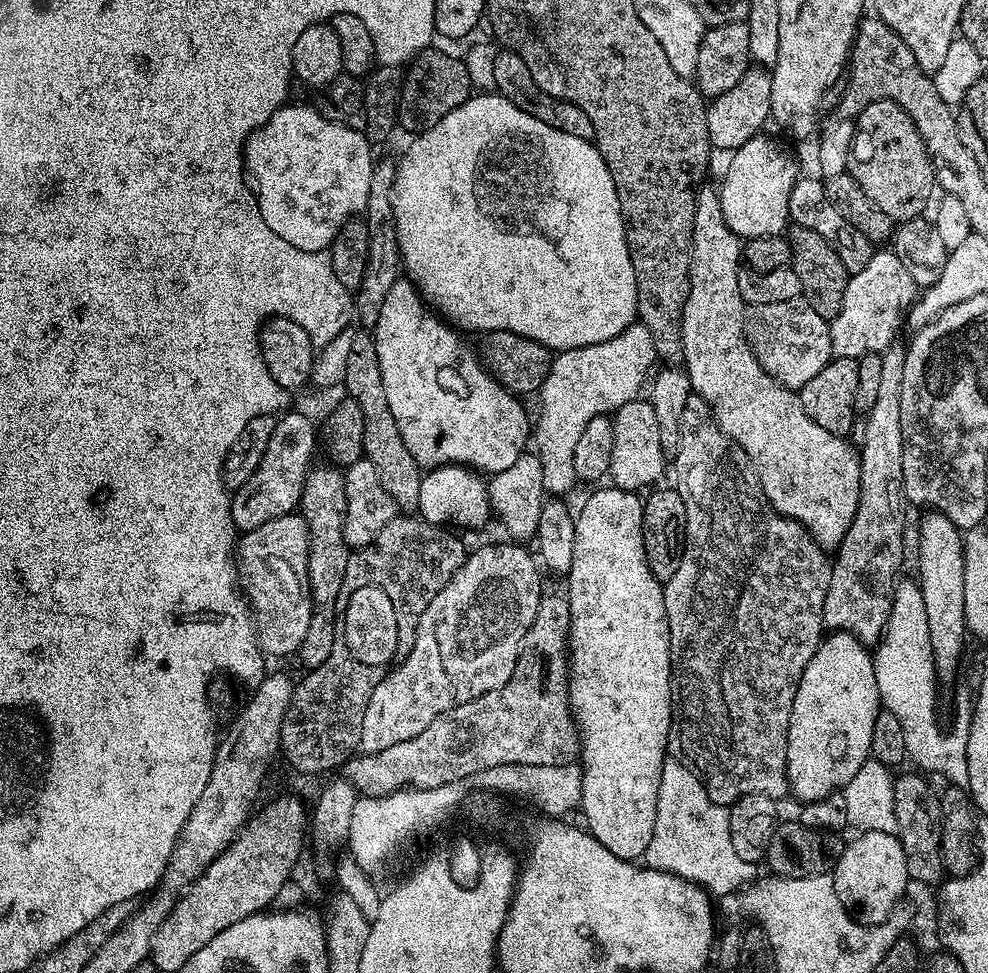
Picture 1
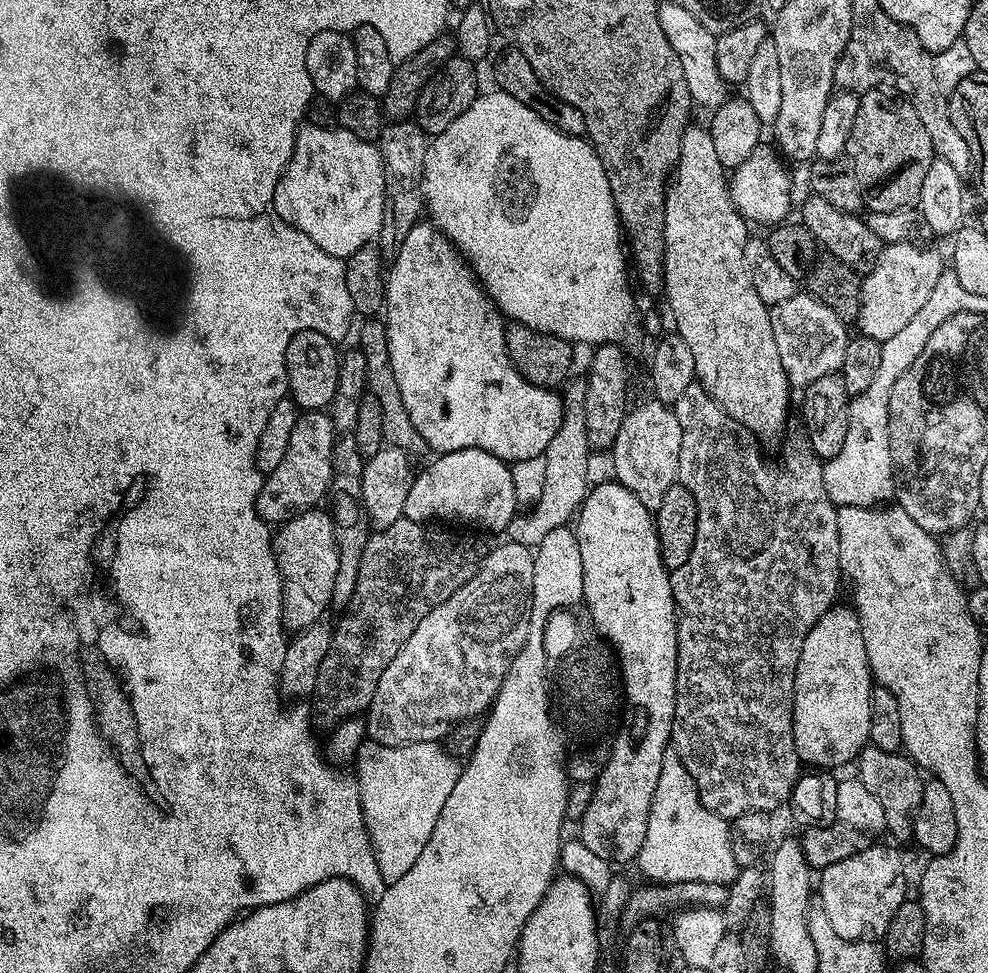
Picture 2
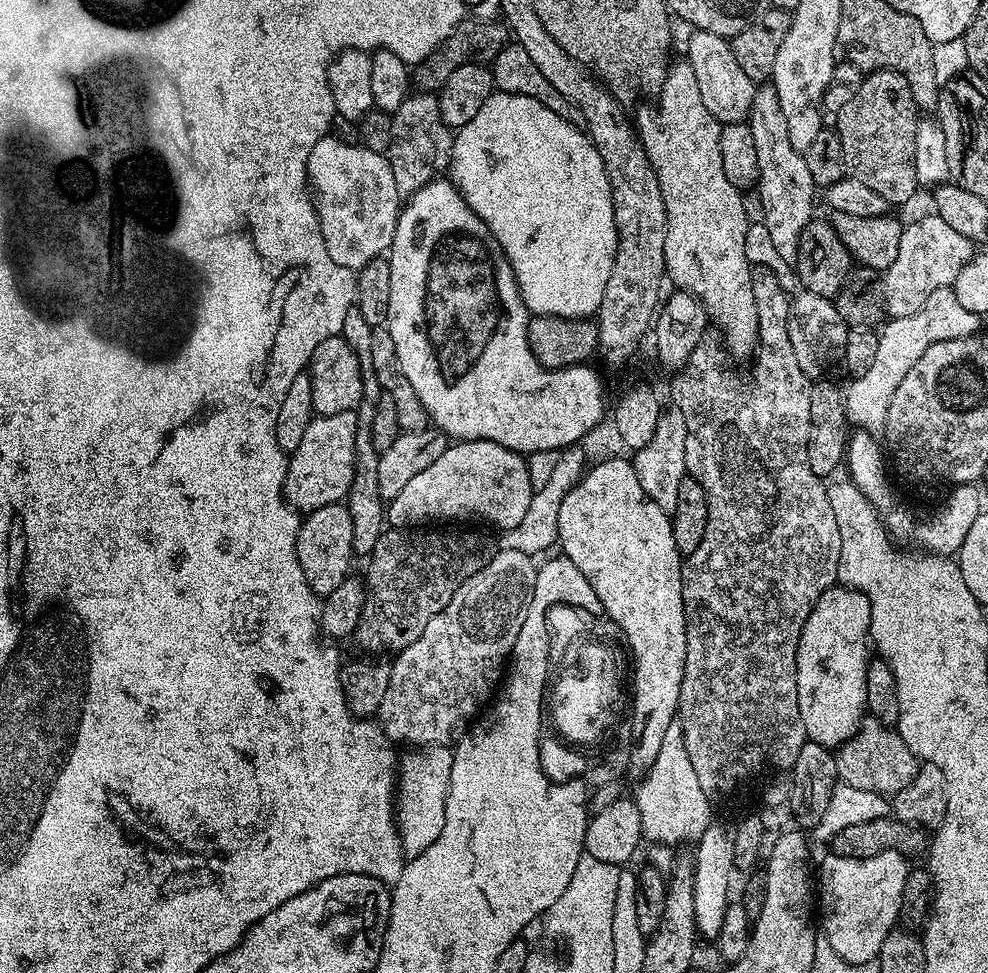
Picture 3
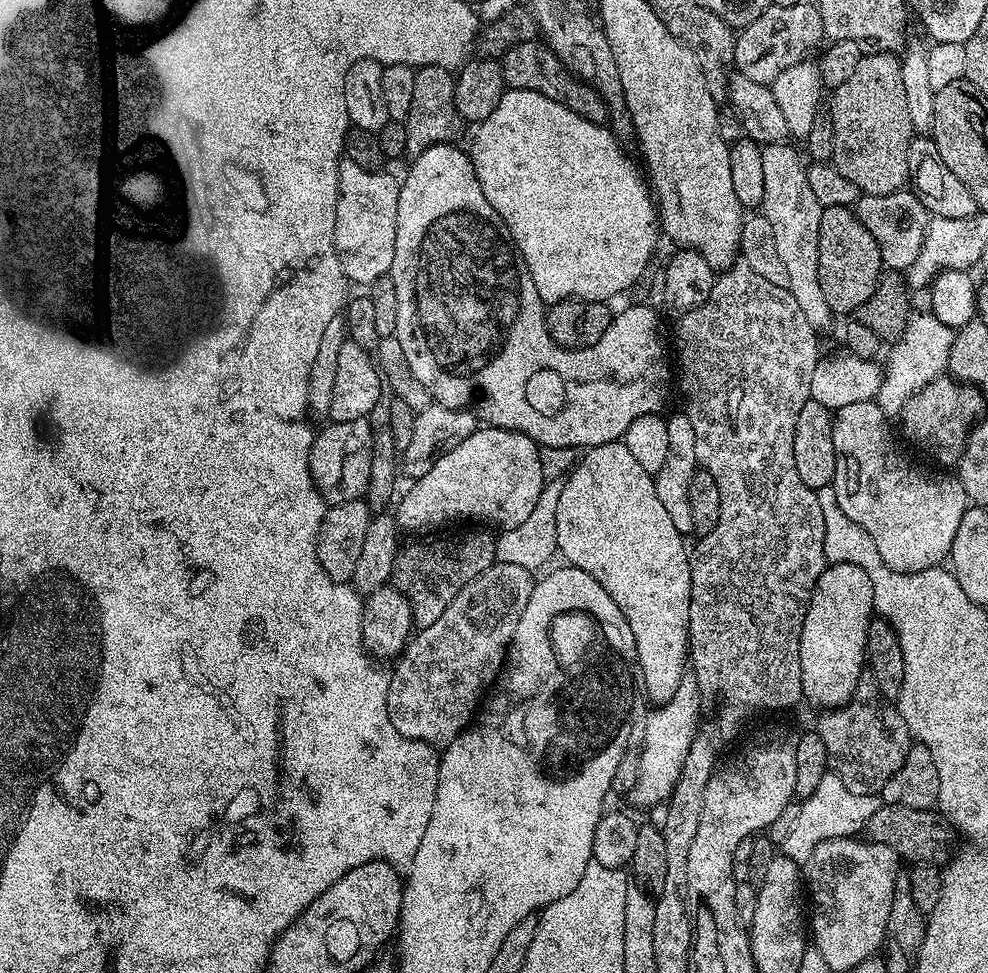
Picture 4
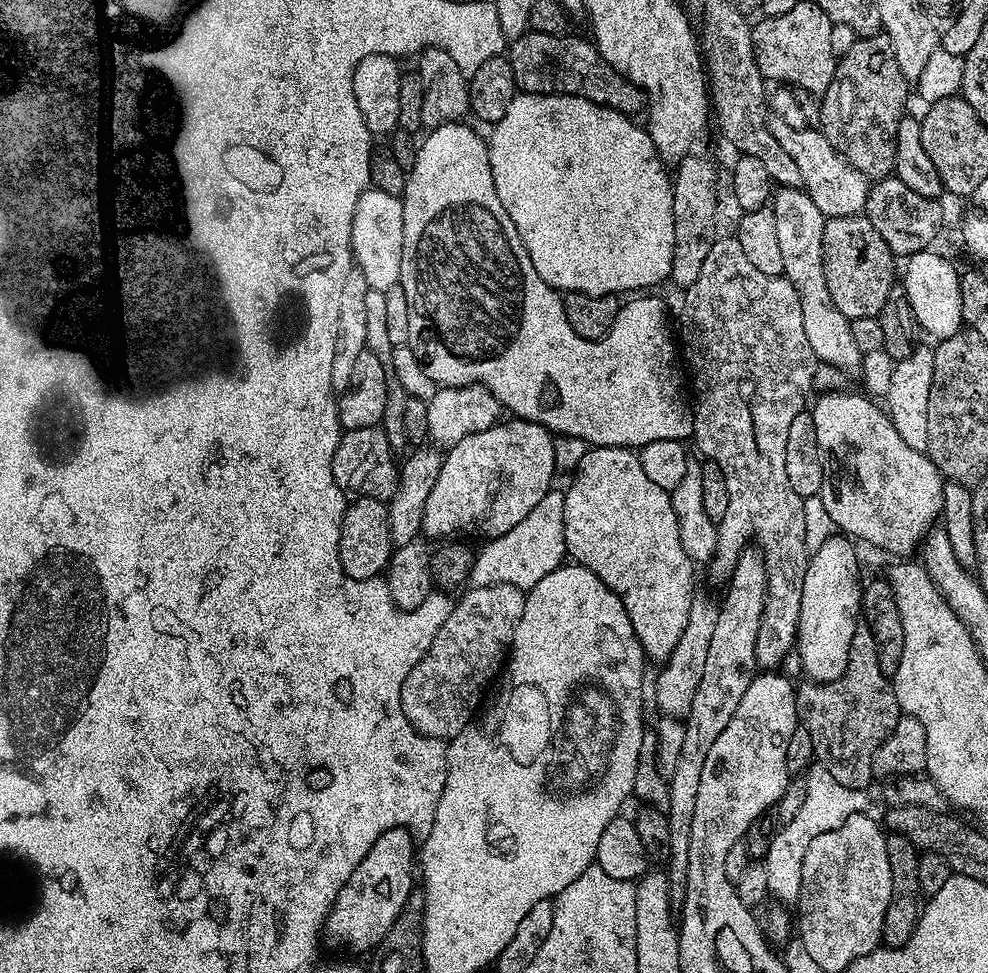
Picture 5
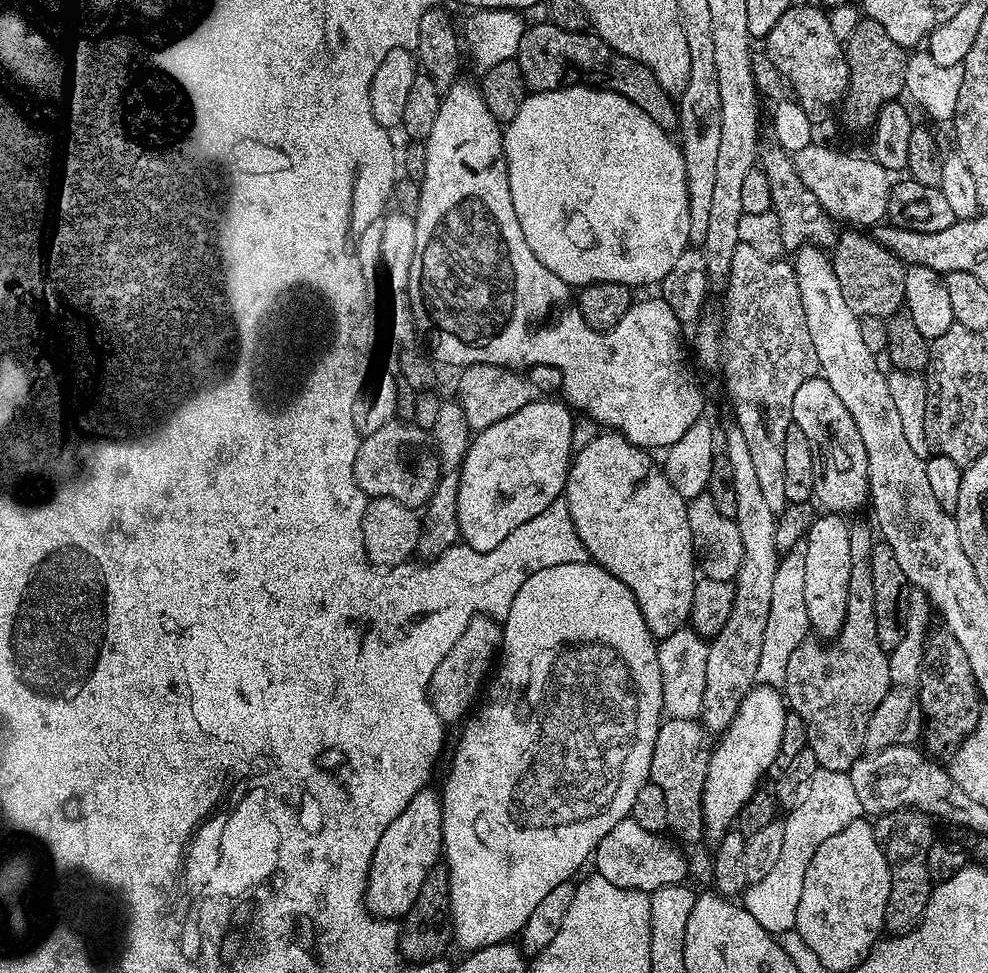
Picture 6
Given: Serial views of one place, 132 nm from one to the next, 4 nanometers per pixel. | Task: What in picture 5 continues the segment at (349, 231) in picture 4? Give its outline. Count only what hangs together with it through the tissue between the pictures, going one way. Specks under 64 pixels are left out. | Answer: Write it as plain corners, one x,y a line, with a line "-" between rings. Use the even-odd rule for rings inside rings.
369,186
358,198
356,216
352,219
350,242
354,264
361,268
369,288
387,292
400,282
402,270
402,206
403,199
384,188

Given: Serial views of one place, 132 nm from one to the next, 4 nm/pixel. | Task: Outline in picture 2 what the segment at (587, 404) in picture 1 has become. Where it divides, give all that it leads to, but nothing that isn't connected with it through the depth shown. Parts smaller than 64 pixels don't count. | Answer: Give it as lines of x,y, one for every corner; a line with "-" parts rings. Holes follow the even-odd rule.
579,387
563,393
564,417
562,426
558,426
558,434
550,438
550,446
546,446
543,456
546,458
546,482
542,486
542,498
531,505
525,514
518,514
508,523
506,536
511,543
521,544
535,549
550,534
550,530
565,527
580,510
585,496
590,491
588,484
588,439
586,438
586,422
584,421
584,393

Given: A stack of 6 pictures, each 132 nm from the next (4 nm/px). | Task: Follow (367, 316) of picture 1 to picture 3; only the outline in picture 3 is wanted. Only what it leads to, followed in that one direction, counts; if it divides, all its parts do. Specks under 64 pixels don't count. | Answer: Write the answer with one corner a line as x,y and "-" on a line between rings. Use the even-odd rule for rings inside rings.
413,91
391,117
393,140
386,155
394,170
394,183
401,197
407,198
434,179
436,168
449,167
454,132
442,118
439,95
430,92

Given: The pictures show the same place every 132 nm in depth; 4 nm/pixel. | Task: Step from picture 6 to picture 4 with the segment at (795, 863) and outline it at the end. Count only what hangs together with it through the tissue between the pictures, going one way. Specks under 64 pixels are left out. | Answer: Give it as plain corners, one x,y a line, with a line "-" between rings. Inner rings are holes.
830,770
824,775
814,794
805,796
799,801
801,808
799,817
791,835
787,836
782,845
783,855
789,856
798,865
807,865
810,854
814,854
814,846
834,838
855,837
863,833
867,829
870,818
874,818
874,810
878,810
881,803
879,795
867,796
846,790
842,778
838,778
835,772

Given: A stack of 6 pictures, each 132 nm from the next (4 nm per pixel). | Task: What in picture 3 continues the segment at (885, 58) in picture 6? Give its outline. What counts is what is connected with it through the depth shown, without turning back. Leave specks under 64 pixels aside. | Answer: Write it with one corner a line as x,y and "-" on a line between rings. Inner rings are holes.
890,68
872,70
861,84
857,83
851,98
834,117
845,169
892,206
906,203
918,192
914,166
917,121
918,109
907,78

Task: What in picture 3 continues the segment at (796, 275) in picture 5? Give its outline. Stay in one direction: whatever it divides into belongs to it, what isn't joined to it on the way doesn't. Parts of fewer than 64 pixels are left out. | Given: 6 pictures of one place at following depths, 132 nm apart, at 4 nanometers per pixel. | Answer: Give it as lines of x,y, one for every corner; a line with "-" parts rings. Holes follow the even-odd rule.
771,82
761,83
757,87
746,123
754,134
754,147
758,150
758,193
760,208
764,211
762,223
766,230
770,230
770,238
778,254
795,265
802,230
814,219
812,199
818,193
818,187
810,178
804,153
794,150
790,142
790,129
786,127
786,118
778,102
778,90

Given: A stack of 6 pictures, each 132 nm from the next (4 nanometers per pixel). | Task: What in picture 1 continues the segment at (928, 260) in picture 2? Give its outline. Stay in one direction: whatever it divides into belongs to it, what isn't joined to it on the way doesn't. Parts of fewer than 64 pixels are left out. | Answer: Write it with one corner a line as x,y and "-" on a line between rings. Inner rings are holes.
893,250
873,251
870,262
866,262
866,266
862,266
862,270
849,275
846,294
842,294
842,310
838,310
838,314
828,325
833,357
859,358
868,352
883,353
884,349
892,347
897,339
896,331
899,330
900,324
902,328
906,320
906,313
912,307
917,296
918,286
914,282
914,278
910,276
909,271
906,270
905,266
902,266
898,254

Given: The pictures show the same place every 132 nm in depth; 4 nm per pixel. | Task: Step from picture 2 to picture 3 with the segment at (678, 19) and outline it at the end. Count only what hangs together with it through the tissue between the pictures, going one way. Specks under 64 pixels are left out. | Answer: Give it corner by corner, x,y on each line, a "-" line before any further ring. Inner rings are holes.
699,30
691,33
688,40
688,56
686,62
694,66
694,74
698,78
698,91
702,94
702,102
706,110
714,114
721,125
745,123
754,102
757,81
746,78
742,66
738,66
738,58
734,58
731,43
718,34
710,34

